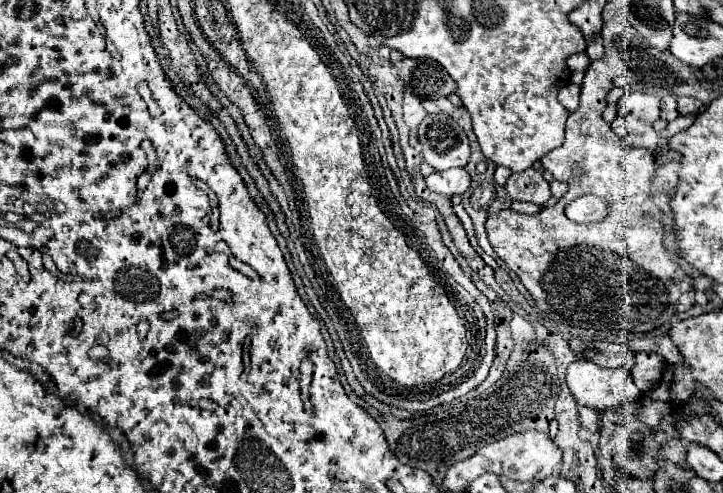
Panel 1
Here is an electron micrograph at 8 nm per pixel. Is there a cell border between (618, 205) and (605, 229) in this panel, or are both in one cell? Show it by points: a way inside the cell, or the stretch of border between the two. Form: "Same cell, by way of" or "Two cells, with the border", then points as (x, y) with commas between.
Same cell, by way of (614, 218)

